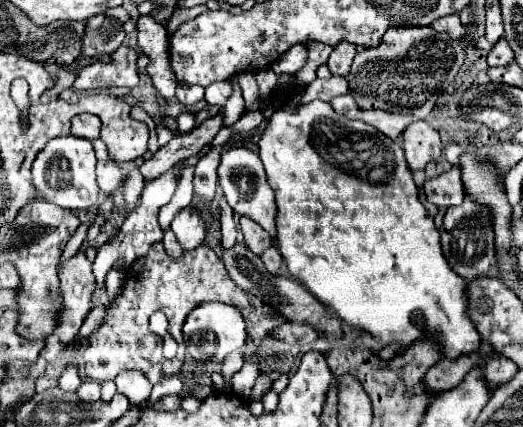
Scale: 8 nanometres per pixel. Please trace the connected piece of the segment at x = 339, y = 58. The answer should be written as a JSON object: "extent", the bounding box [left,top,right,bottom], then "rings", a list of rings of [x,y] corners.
{"extent":[327,44,357,76],"rings":[[[339,44],[339,48],[331,52],[329,62],[327,62],[331,74],[347,76],[349,70],[351,70],[351,62],[353,62],[355,54],[357,54],[357,50],[355,50],[353,44]]]}

